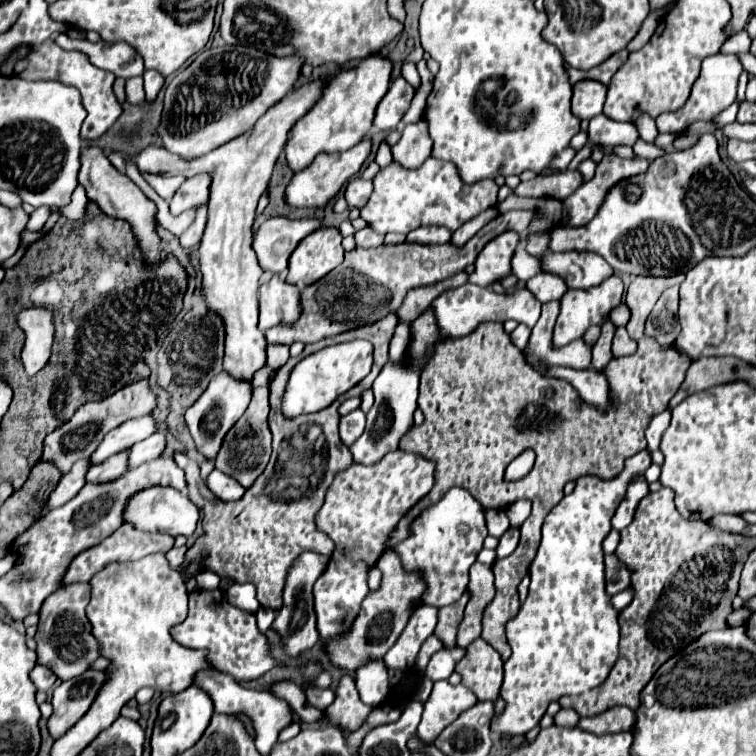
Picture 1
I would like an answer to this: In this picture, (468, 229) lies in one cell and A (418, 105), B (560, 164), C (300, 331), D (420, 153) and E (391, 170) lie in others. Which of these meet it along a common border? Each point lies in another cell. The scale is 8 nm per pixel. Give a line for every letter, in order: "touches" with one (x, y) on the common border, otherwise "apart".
A: apart
B: apart
C: touches (474, 233)
D: apart
E: touches (474, 216)

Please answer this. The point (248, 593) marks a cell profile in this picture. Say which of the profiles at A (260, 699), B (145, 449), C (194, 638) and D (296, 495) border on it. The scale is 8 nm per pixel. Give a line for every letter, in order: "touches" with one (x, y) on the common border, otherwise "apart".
A: apart
B: apart
C: touches (237, 606)
D: touches (255, 589)

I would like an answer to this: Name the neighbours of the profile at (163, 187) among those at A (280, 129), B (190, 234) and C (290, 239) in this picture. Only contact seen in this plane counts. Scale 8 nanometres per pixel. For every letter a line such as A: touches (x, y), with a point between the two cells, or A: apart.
A: touches (163, 175)
B: apart
C: apart

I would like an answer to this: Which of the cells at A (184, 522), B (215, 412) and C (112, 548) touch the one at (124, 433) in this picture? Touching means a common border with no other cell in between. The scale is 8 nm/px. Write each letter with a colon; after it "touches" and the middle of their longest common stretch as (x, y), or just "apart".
A: apart
B: apart
C: apart

